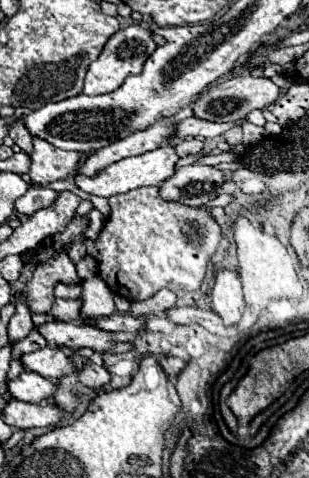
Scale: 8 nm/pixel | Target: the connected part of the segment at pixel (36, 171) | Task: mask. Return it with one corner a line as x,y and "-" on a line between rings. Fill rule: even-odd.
34,138
34,150
30,154
32,168
30,168
30,180
34,184
50,184
68,178
74,174
80,154
78,152
64,152
60,148
54,148
52,144
46,144
46,140

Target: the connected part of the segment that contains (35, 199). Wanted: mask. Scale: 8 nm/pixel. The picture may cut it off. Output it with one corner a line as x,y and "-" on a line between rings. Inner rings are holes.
28,188
28,192
24,196
20,196
14,204
16,212
20,214
34,214
38,208
46,208
56,200
58,192
50,190
50,188

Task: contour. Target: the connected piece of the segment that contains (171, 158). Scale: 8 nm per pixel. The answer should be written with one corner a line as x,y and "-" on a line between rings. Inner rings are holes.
162,146
162,148
156,148
156,150
140,154
140,156
122,158
122,160
110,164
110,168
102,170
94,178
76,176
76,184
84,192
110,198
110,196
116,196
116,194
126,194
126,192
130,192
134,188
140,188
140,186
158,186
158,184
162,184
164,180
168,180
176,172
176,162
178,162
178,154
174,152
174,148
172,146

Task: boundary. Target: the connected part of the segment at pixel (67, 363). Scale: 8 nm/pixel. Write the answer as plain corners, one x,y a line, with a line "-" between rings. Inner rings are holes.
46,346
46,348
40,348
36,352
24,354
22,362
24,362
26,370
42,372
42,376
54,378
54,380
74,372
72,358
64,350
60,350
56,346

